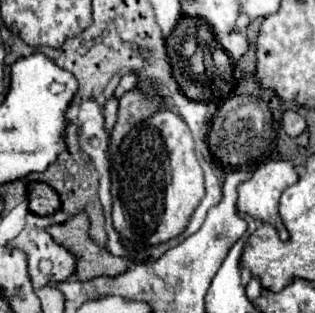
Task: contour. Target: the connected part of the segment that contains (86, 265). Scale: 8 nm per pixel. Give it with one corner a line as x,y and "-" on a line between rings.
76,214
64,224
48,226
46,232
76,258
74,276
78,280
92,280
98,276
118,276
126,270
128,258
108,254
88,238
88,216

